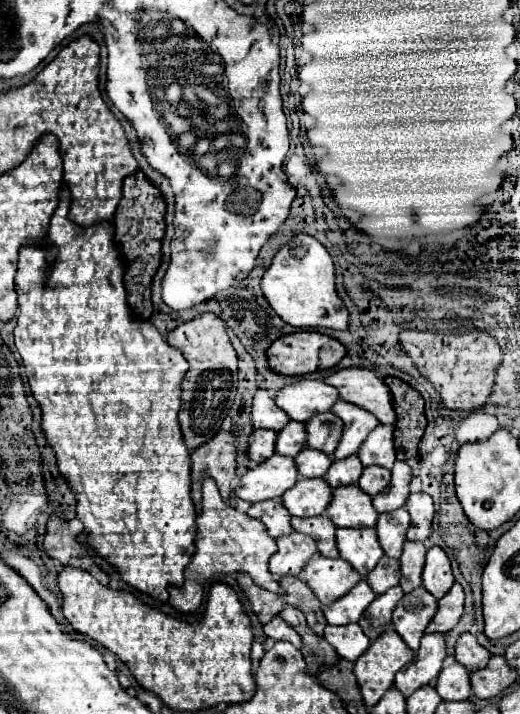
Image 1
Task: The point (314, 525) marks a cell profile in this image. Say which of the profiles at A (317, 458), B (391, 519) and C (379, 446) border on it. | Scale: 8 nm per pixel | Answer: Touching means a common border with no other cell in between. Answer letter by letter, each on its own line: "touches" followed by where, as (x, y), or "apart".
A: apart
B: apart
C: apart

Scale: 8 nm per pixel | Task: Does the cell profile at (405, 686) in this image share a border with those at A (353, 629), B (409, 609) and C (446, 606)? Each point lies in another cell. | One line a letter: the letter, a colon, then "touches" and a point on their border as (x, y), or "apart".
A: apart
B: touches (419, 642)
C: touches (434, 632)

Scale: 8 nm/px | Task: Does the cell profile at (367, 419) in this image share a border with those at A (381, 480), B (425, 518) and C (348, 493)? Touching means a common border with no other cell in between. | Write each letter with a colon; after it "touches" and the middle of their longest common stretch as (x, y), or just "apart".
A: apart
B: apart
C: apart

